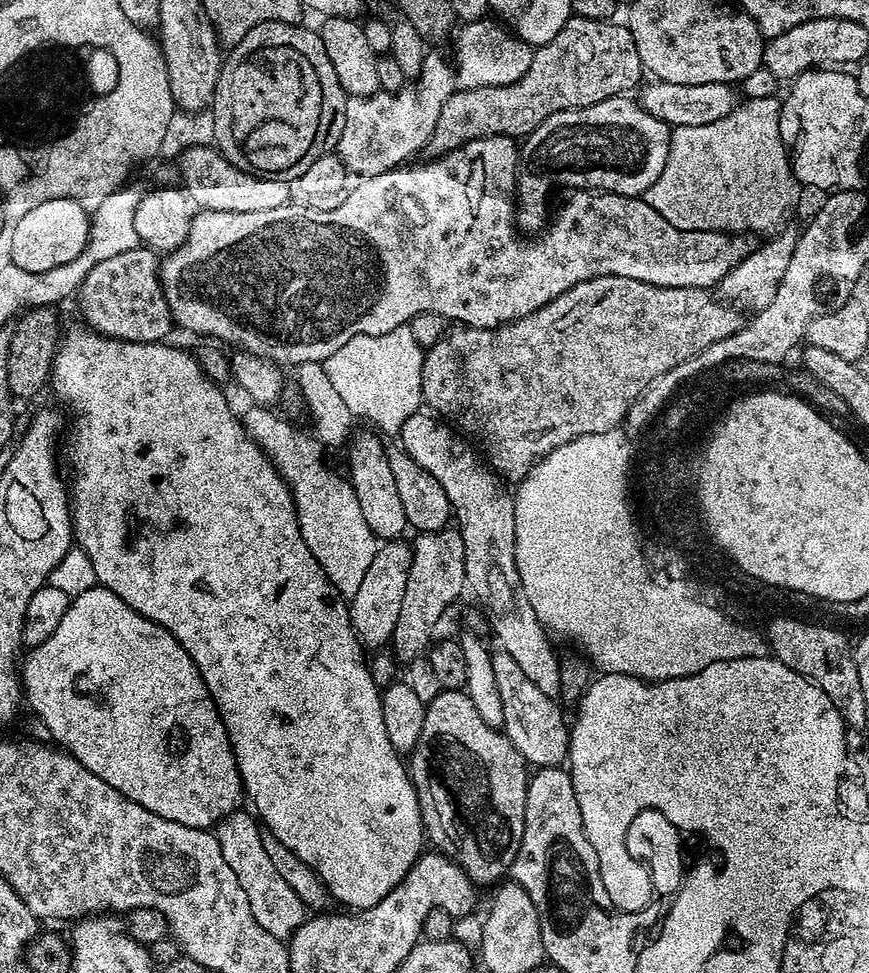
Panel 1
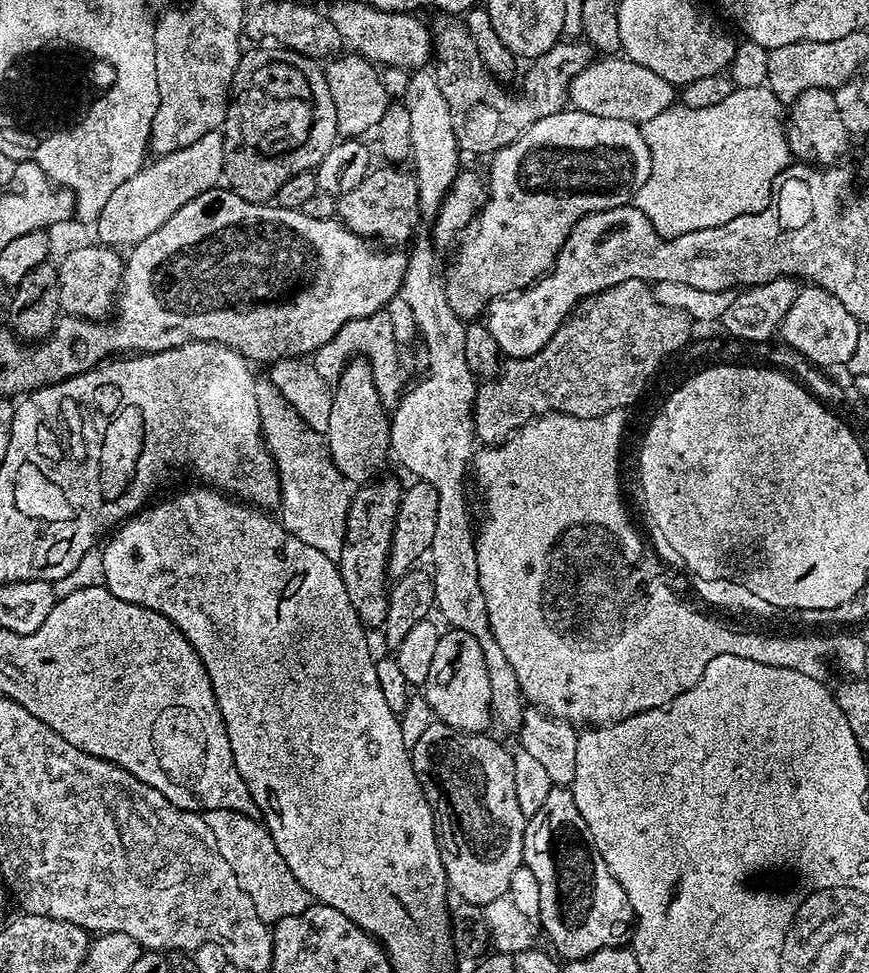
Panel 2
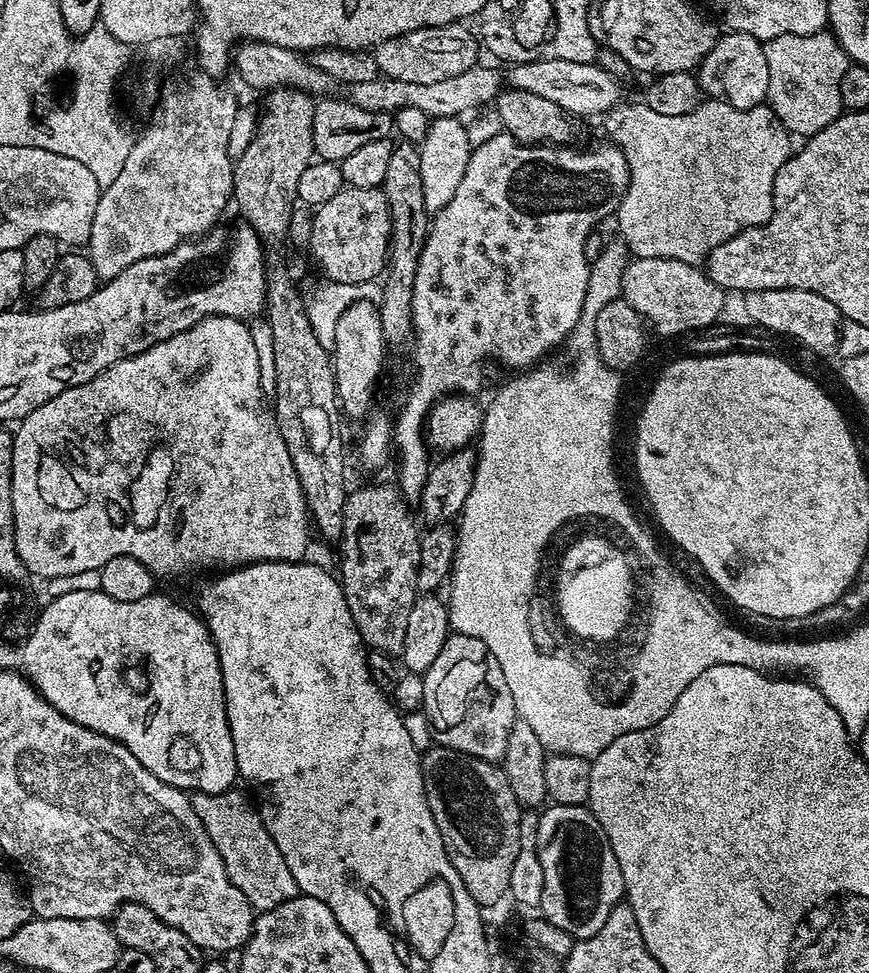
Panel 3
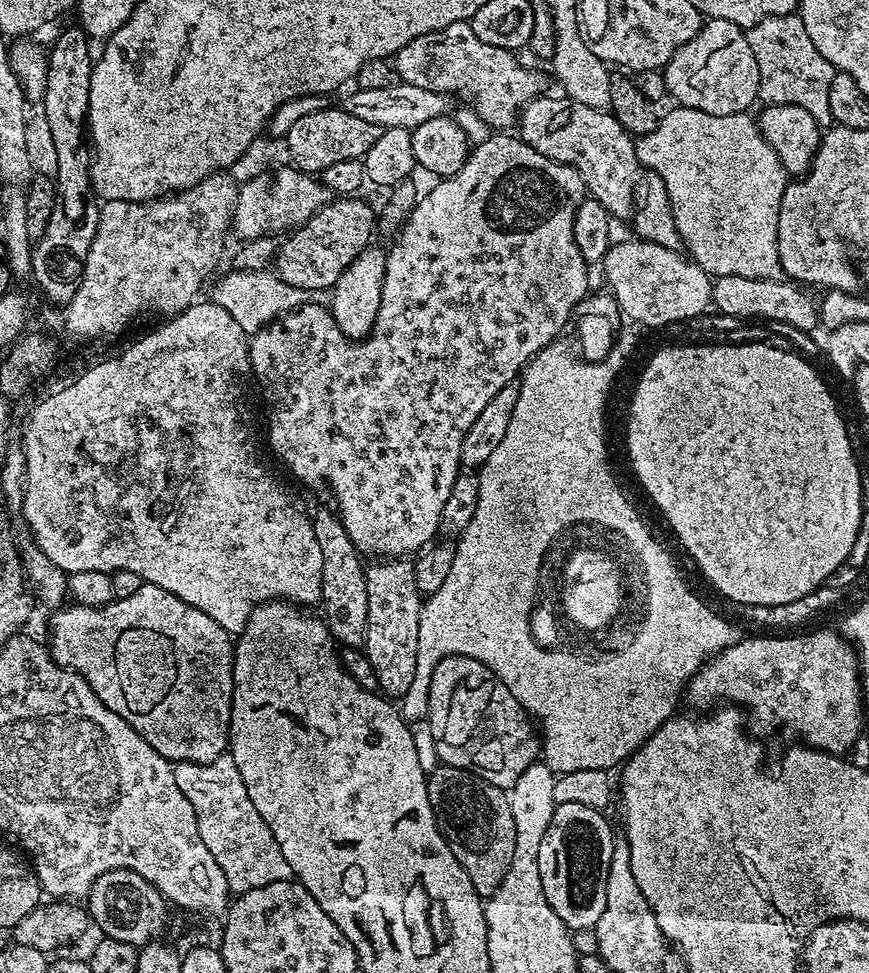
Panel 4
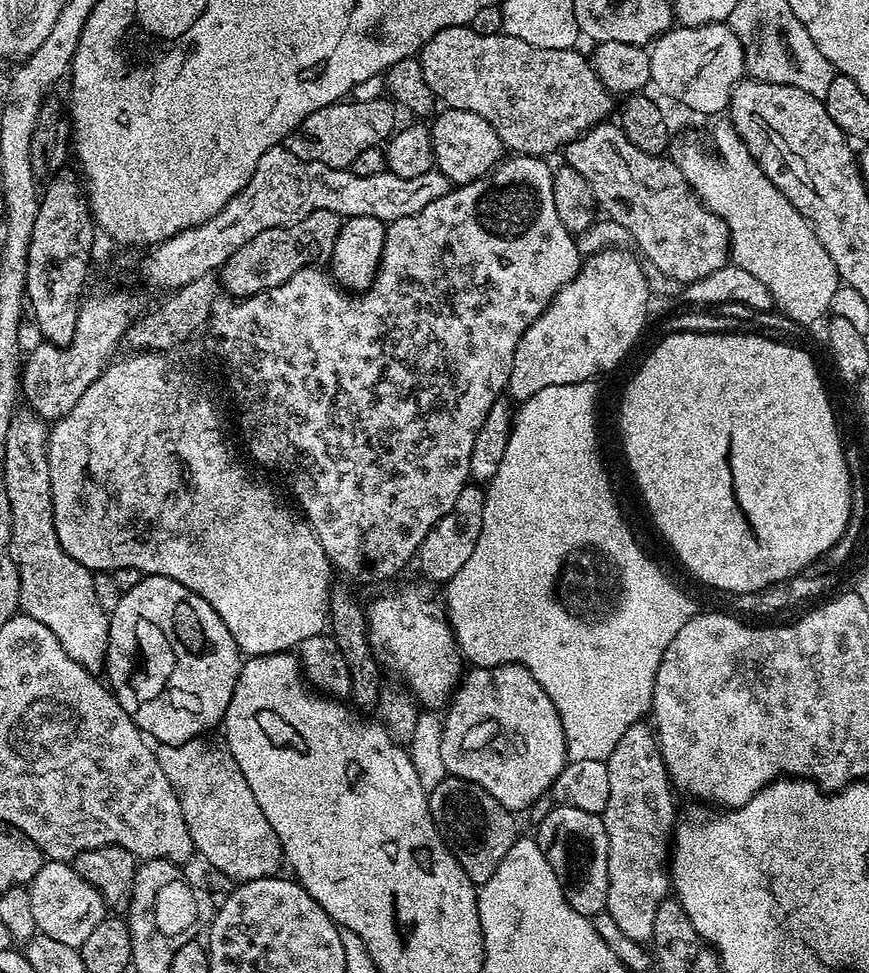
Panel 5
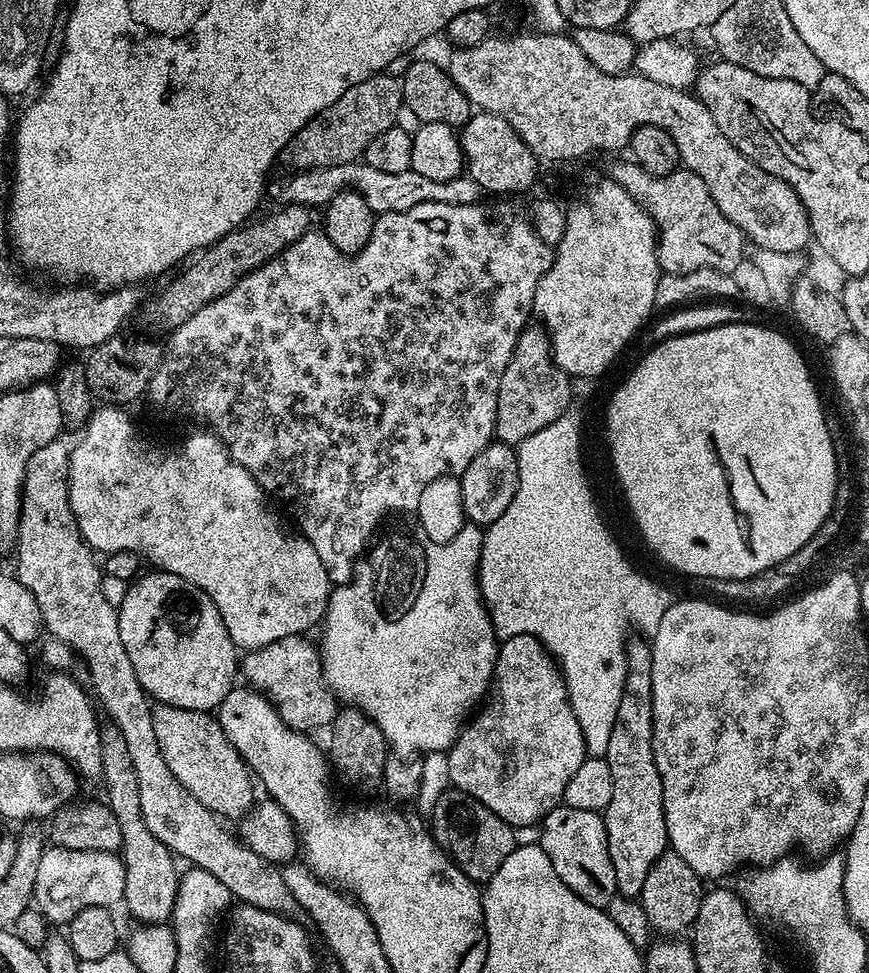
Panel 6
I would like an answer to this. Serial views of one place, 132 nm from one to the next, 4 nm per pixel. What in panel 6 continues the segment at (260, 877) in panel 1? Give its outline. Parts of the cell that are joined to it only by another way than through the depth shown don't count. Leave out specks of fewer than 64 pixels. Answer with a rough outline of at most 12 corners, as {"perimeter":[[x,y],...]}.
{"perimeter":[[153,707],[166,766],[212,812],[252,811],[254,776],[207,712]]}

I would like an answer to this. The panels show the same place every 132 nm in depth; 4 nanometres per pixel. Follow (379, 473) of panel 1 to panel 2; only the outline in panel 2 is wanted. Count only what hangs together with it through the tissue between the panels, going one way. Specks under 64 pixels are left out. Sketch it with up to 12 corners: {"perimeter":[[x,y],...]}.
{"perimeter":[[349,360],[326,439],[353,485],[381,475],[392,425],[372,365]]}

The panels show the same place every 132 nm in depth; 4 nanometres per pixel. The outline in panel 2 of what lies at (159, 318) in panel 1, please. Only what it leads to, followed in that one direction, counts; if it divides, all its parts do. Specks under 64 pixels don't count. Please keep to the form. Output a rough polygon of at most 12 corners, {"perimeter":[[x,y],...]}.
{"perimeter":[[91,243],[58,264],[70,316],[113,311],[125,257]]}

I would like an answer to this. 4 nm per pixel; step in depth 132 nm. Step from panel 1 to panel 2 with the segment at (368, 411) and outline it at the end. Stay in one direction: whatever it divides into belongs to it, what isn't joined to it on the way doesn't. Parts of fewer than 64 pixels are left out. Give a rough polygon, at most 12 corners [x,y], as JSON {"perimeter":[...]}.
{"perimeter":[[383,311],[352,319],[312,363],[329,384],[368,359],[385,403],[403,393],[399,352]]}

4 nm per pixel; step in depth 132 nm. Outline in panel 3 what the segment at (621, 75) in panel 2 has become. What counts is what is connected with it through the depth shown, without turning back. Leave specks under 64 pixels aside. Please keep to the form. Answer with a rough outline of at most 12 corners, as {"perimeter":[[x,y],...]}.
{"perimeter":[[549,55],[503,76],[477,66],[442,82],[358,82],[366,110],[463,117],[517,88],[596,116],[621,103],[621,81]]}

